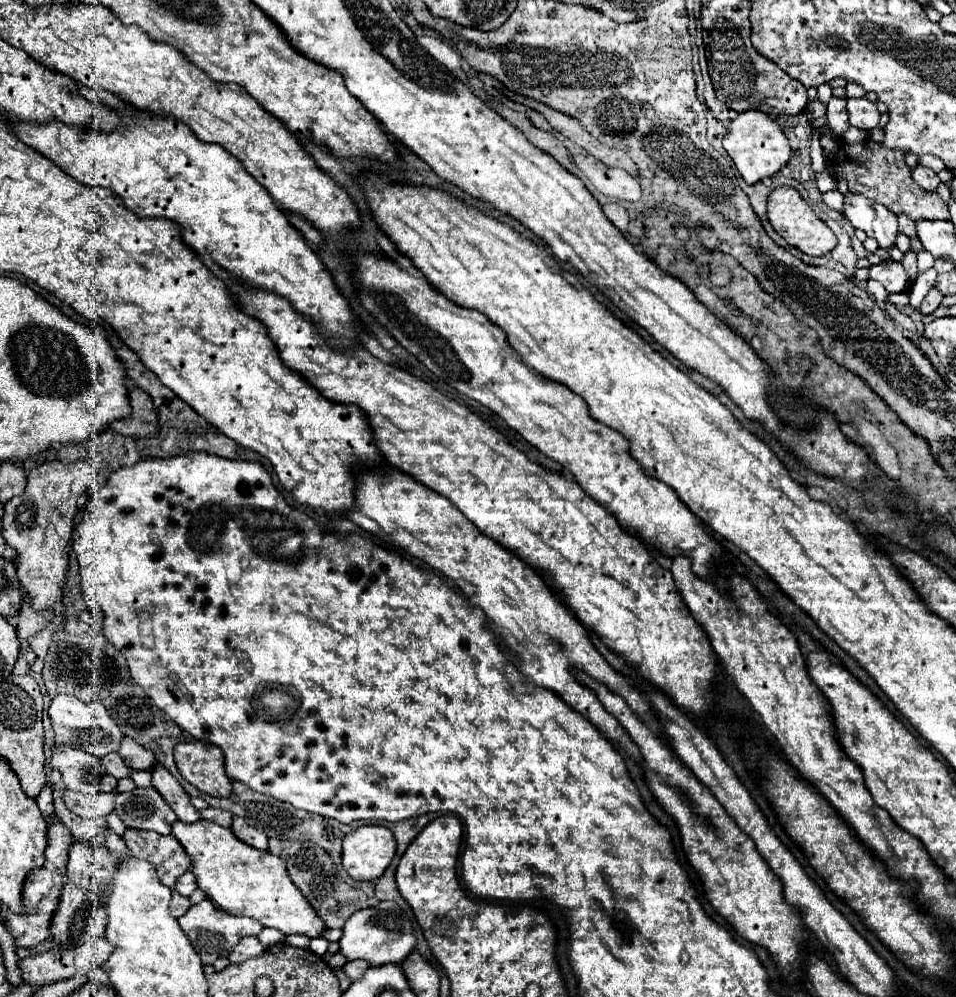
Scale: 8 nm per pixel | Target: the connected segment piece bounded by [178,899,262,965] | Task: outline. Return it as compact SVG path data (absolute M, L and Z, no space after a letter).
M204 899L202 903L190 907L186 911L186 915L182 915L182 919L178 919L182 931L188 935L188 939L192 941L192 947L196 949L196 953L202 957L204 965L212 965L218 957L228 955L240 937L246 935L258 935L262 931L262 923L258 923L252 917L236 917L230 915L226 911L220 911L210 899Z

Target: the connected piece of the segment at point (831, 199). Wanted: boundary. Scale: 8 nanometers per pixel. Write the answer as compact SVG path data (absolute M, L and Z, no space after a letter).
M826 191L826 193L822 193L822 199L824 199L824 203L826 203L830 209L842 213L842 207L844 207L844 195L842 195L840 191Z

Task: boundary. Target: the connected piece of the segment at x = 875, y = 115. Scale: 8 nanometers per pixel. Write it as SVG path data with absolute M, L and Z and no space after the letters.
M866 97L860 99L848 99L848 121L852 127L870 131L880 121L880 111L874 103L870 103Z

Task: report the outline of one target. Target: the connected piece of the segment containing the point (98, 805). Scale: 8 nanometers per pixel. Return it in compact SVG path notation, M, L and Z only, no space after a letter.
M64 791L64 803L66 807L86 819L92 817L106 817L114 811L114 797L116 791L112 793L98 793L98 795L82 795L74 791Z

